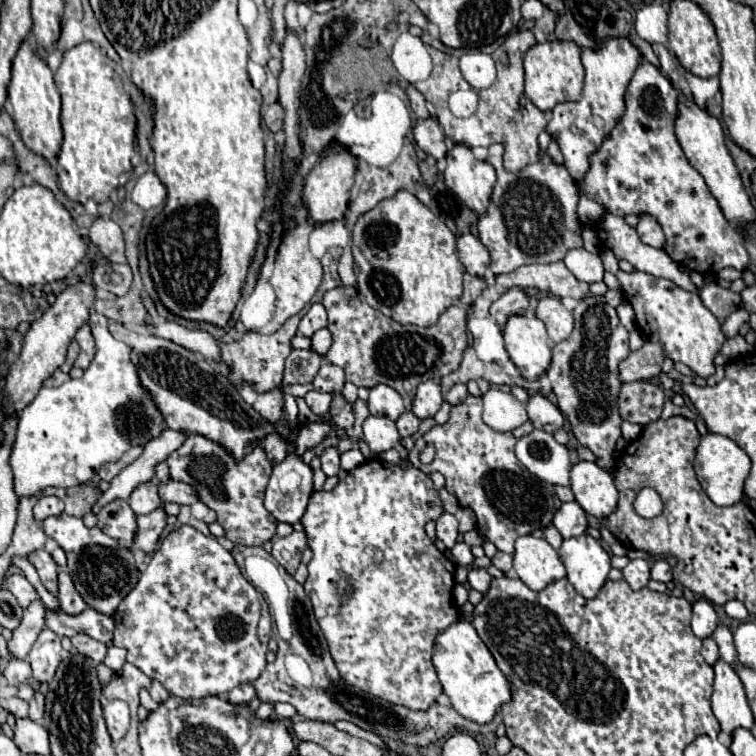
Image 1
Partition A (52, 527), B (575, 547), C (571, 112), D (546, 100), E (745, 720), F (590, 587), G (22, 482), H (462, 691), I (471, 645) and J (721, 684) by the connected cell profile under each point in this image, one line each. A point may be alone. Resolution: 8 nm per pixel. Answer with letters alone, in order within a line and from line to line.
A
B F
C
D
E J
G
H I

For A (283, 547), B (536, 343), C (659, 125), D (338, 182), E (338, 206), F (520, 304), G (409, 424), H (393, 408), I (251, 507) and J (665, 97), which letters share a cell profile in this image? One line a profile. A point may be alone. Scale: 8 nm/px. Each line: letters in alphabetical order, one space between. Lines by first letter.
A
B
C J
D E
F
G
H
I

